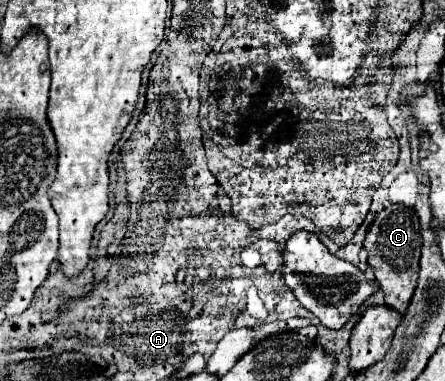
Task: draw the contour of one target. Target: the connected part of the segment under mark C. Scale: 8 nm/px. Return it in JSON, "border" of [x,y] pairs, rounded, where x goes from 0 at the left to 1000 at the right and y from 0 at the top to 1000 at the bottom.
{"border":[[[881,535],[876,546],[858,551],[845,577],[836,583],[818,651],[827,656],[827,693],[840,709],[849,751],[867,772],[867,803],[890,814],[894,824],[908,829],[926,766],[935,756],[939,735],[939,682],[944,682],[944,646],[948,646],[948,619],[944,619],[944,583],[939,562],[926,546],[912,546],[903,535]]]}

